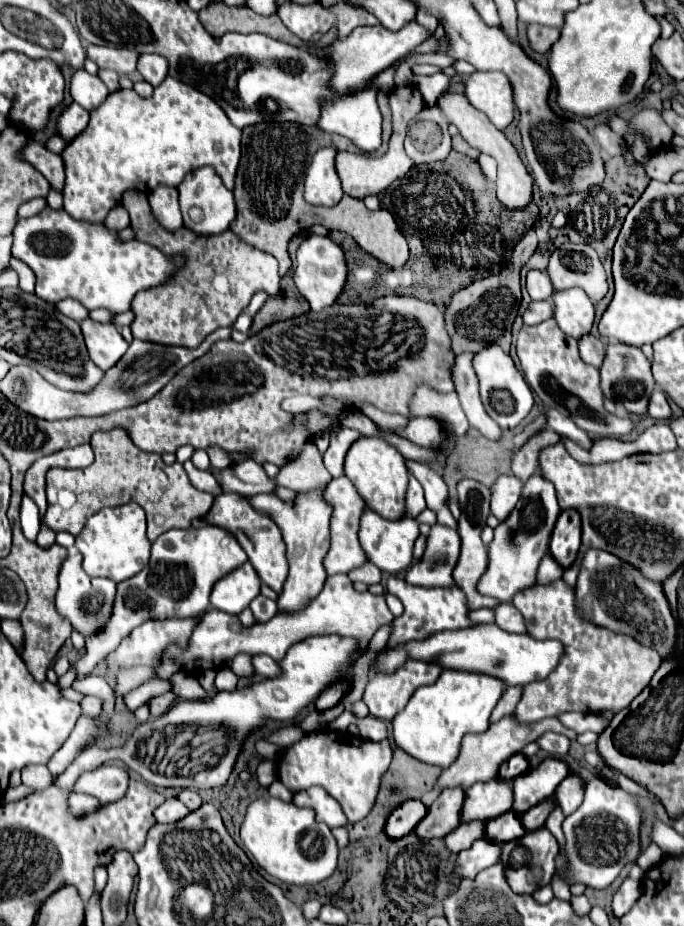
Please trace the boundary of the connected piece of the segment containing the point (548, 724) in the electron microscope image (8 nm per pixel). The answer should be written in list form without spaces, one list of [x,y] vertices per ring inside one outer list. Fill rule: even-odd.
[[[505,716],[503,720],[491,724],[489,730],[483,732],[483,734],[467,734],[461,742],[461,752],[459,752],[457,760],[447,770],[443,770],[435,788],[439,788],[439,790],[443,790],[443,788],[463,788],[463,790],[467,790],[477,782],[493,780],[497,776],[497,770],[499,770],[501,762],[505,762],[509,756],[521,752],[529,742],[535,742],[545,732],[565,734],[569,740],[577,738],[577,734],[573,730],[565,728],[557,718],[545,718],[545,720],[533,722],[533,724],[519,724],[519,722],[513,720],[513,716]]]

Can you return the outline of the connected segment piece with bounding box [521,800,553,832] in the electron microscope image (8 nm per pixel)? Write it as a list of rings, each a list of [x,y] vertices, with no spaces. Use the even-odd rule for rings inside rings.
[[[549,800],[541,802],[533,808],[529,808],[525,814],[521,814],[521,824],[525,824],[527,832],[533,832],[535,828],[543,828],[545,818],[549,816],[551,810],[553,810],[553,804],[549,804]]]

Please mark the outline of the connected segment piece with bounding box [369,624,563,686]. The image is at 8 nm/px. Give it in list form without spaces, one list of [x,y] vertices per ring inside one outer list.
[[[475,624],[463,630],[445,630],[433,634],[429,640],[411,640],[409,644],[385,646],[375,652],[369,662],[369,676],[373,672],[395,672],[405,660],[425,660],[441,664],[443,670],[477,672],[493,678],[501,678],[507,686],[525,686],[535,680],[543,680],[559,662],[563,644],[557,640],[535,640],[529,634],[505,632],[497,624]]]

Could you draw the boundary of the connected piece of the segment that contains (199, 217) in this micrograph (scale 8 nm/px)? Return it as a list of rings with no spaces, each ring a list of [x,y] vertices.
[[[197,168],[185,176],[185,180],[177,186],[179,190],[179,206],[183,214],[183,226],[197,232],[197,236],[213,236],[229,230],[229,224],[235,220],[235,200],[233,192],[227,190],[221,178],[213,168]]]

